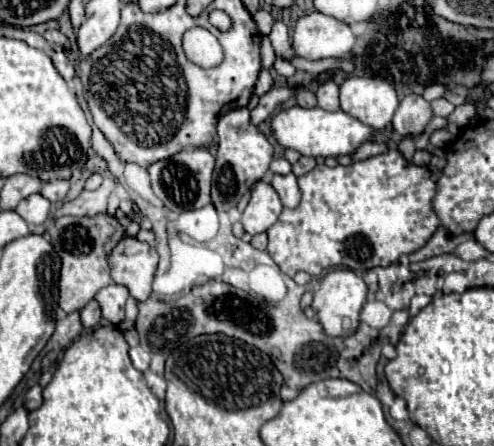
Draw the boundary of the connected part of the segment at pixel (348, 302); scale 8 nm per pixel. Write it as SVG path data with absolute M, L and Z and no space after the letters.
M334 269L324 275L320 281L320 289L314 293L312 309L316 311L316 317L322 325L322 331L332 337L344 337L348 333L354 333L360 323L360 309L366 303L368 287L362 281L360 275L356 275L350 269Z

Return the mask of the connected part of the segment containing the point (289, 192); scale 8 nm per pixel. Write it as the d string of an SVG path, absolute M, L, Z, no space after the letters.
M294 173L274 175L272 181L270 181L270 185L278 191L284 207L296 207L300 203L300 189L298 189Z

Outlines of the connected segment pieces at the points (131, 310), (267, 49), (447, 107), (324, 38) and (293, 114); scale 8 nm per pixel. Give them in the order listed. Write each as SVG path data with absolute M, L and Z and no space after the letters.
M130 297L128 303L126 303L126 319L118 327L120 329L130 329L134 325L134 321L136 321L136 315L138 315L138 301Z
M267 36L262 37L260 56L262 68L270 69L271 67L273 67L276 60L276 55Z
M440 97L440 99L434 99L434 101L432 101L432 111L434 111L434 115L448 117L448 115L454 111L454 105L452 105L450 101L446 101L444 97Z
M318 11L300 17L292 35L296 55L314 61L328 57L340 59L352 51L354 43L356 37L346 23Z
M292 107L286 111L280 111L272 119L272 131L282 147L290 147L300 151L306 157L340 157L340 155L352 155L364 141L378 135L376 129L360 123L352 115L344 111L324 111L320 107L302 109Z

